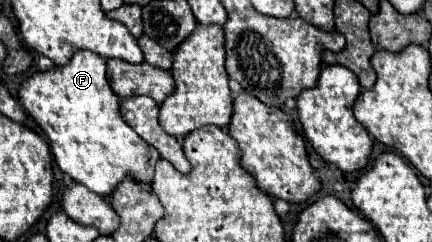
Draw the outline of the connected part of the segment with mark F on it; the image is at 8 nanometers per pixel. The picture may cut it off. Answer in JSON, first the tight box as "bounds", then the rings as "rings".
{"bounds":[20,51,160,197],"rings":[[[78,51],[68,65],[38,71],[20,85],[20,103],[48,137],[58,167],[100,197],[110,197],[126,177],[150,185],[160,155],[120,115],[120,97],[106,79],[106,59]]]}

